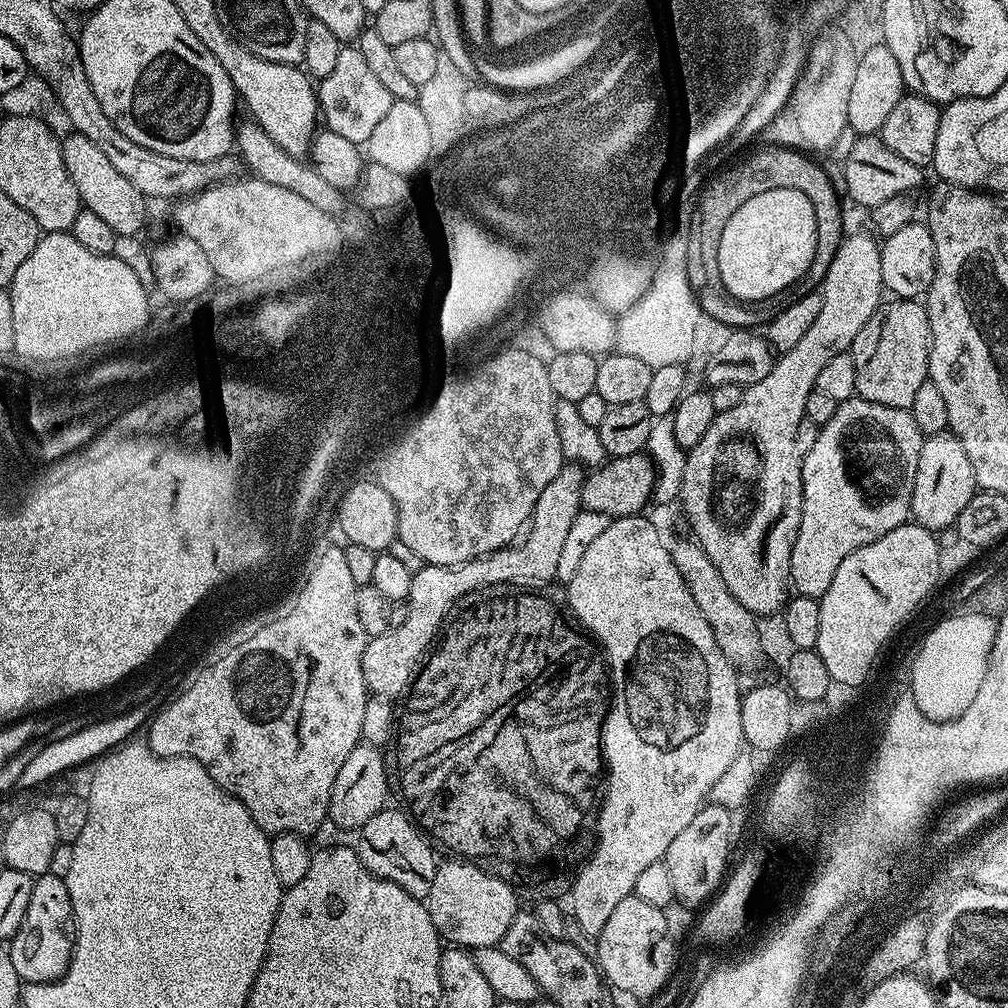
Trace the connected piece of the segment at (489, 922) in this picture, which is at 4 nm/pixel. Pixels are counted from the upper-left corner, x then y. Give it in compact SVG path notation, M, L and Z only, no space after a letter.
M452 858L449 864L441 863L434 874L434 886L426 898L428 913L436 931L449 945L465 950L495 948L510 930L510 922L518 915L518 893L505 880L484 872L477 864Z

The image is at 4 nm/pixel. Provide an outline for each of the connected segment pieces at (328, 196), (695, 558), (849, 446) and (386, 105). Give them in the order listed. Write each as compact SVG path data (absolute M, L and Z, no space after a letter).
M251 118L245 120L245 124L237 123L235 125L234 148L243 167L245 164L252 171L249 173L255 179L270 182L270 186L286 186L286 190L294 190L294 194L306 198L306 202L314 202L314 206L318 206L318 210L333 214L339 213L339 208L344 204L343 198L340 197L343 196L341 189L327 184L323 180L322 174L318 174L312 169L311 163L286 154L286 150L282 150L282 146L278 146L278 142L274 142L274 138L270 138L270 134L266 134L266 130L262 130L262 126L255 120Z
M695 539L671 541L672 557L674 564L686 578L686 586L690 586L690 594L694 594L694 600L698 602L698 608L710 622L714 630L716 641L728 661L738 670L752 668L764 656L764 648L760 645L760 632L756 629L757 617L753 616L730 590L726 590L726 582L722 582L722 574L718 574L718 566L710 562L710 558L696 543Z
M859 398L839 401L834 410L834 418L830 418L830 422L819 425L814 438L814 446L810 446L810 450L803 453L800 465L802 486L804 487L802 522L798 526L798 538L794 542L794 550L790 554L790 584L799 595L815 596L817 598L824 596L826 590L830 590L830 586L834 582L834 574L838 574L838 566L842 566L842 562L847 556L854 554L854 550L858 550L862 546L866 546L870 542L890 534L890 530L909 523L912 510L912 495L914 494L914 474L918 474L918 454L922 454L925 439L924 432L918 430L918 422L914 422L909 409L891 408L890 406L882 406L878 402L870 402Z
M341 47L338 62L330 74L318 84L318 112L326 123L327 131L342 134L349 142L357 146L367 145L370 134L382 122L382 117L390 111L394 97L382 81L372 73L366 58L362 58L359 47Z

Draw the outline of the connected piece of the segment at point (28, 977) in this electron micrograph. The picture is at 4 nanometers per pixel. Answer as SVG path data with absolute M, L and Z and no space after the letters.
M47 871L43 876L33 879L26 918L22 918L22 926L10 938L14 970L25 985L51 984L68 971L75 946L76 919L70 902L70 890L63 876L55 876Z

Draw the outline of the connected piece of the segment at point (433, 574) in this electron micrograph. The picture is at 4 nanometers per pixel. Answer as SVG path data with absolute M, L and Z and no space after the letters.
M565 463L554 482L550 482L550 486L542 490L530 521L532 537L517 552L501 550L453 568L425 564L417 570L412 578L404 619L386 634L371 637L362 656L364 677L373 697L403 697L411 689L412 682L422 667L422 661L441 635L454 605L463 601L469 592L488 590L493 586L511 586L516 590L547 589L544 587L555 578L556 571L560 568L568 535L577 527L582 511L580 499L585 475L585 469L581 465Z

